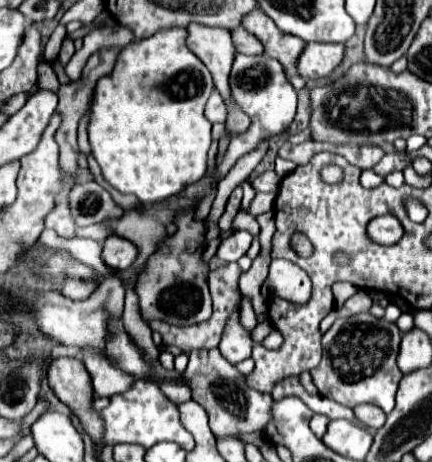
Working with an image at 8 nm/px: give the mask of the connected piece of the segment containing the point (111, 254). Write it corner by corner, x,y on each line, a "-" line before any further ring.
110,235
106,241
104,241
104,247
102,247
102,259
104,263
114,269
114,271
124,271
128,269
134,259
138,255
138,249
134,243
130,243
128,239
124,237
118,237
118,235

